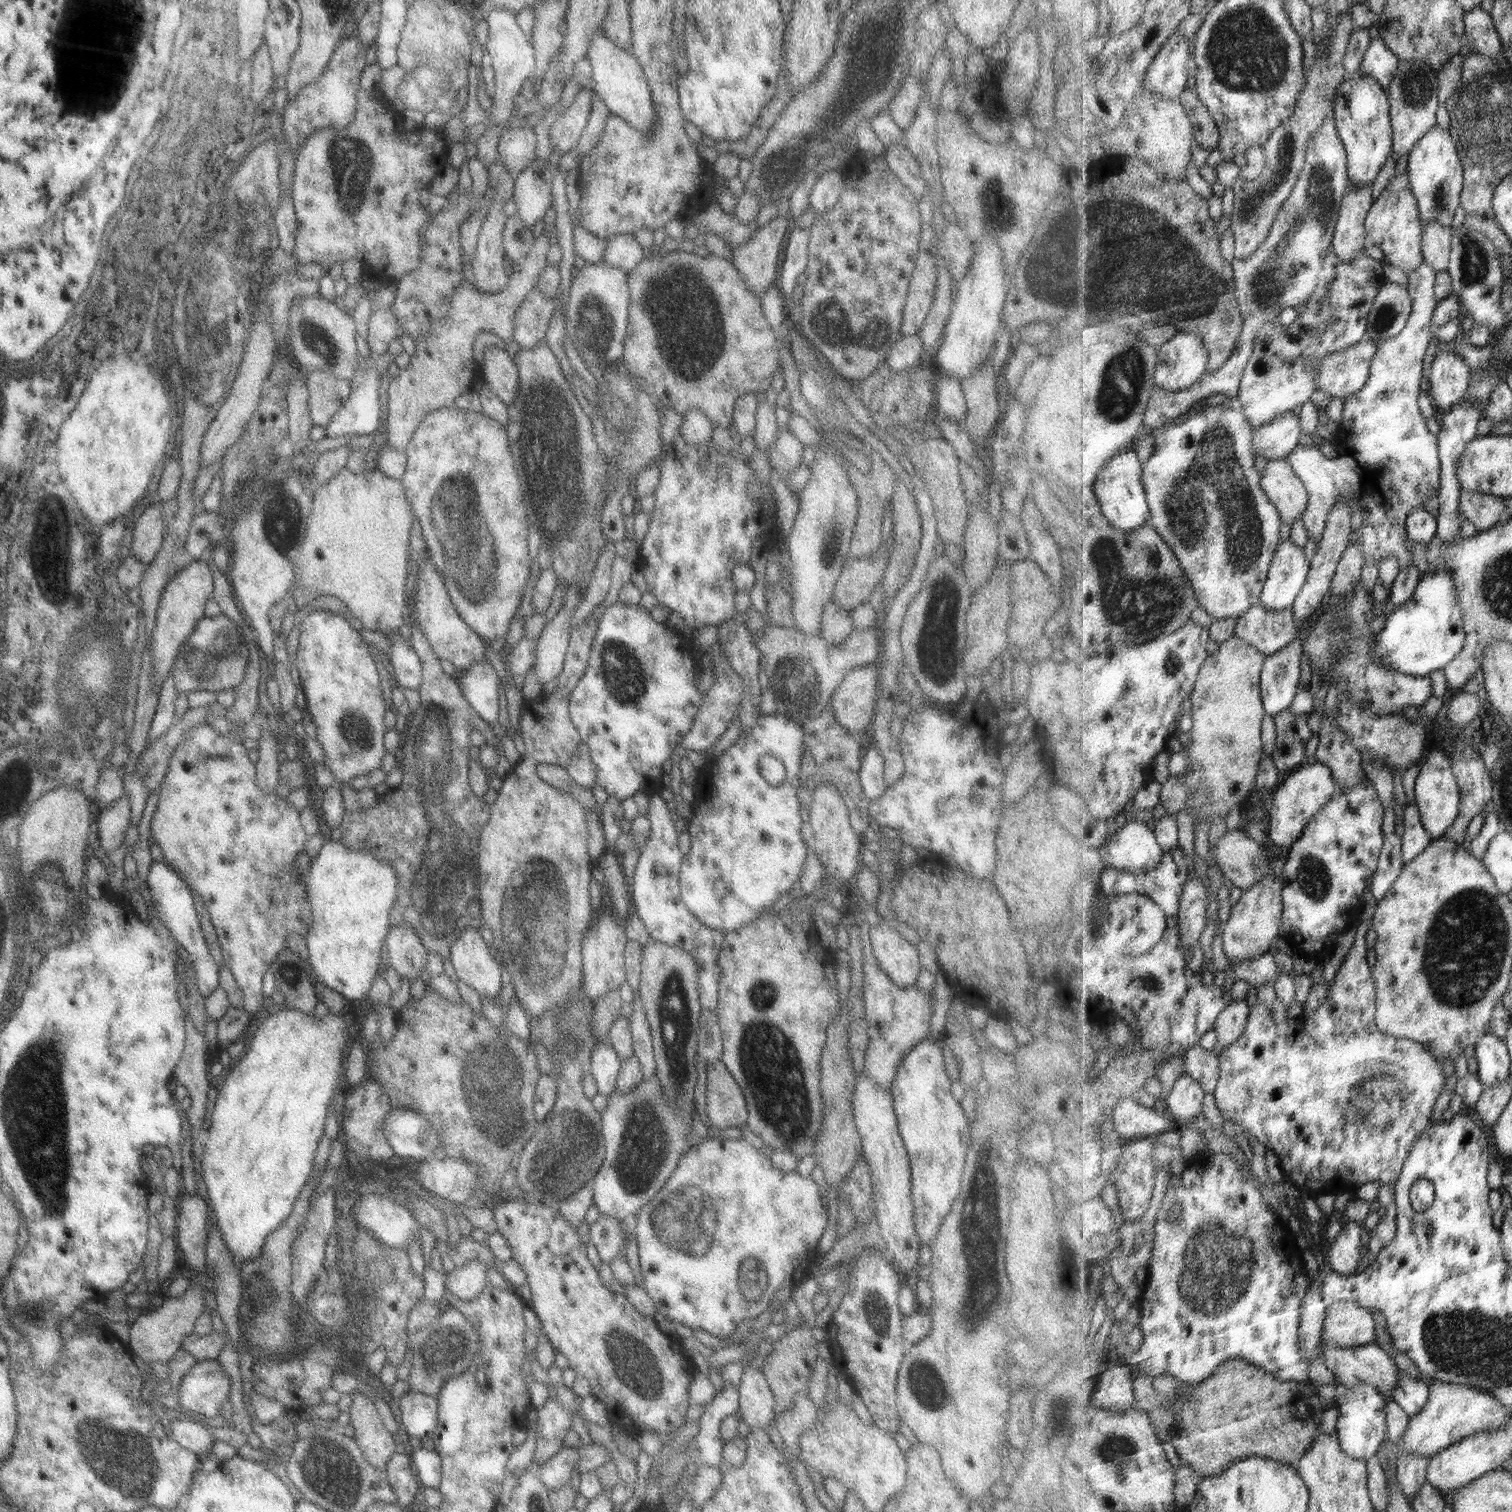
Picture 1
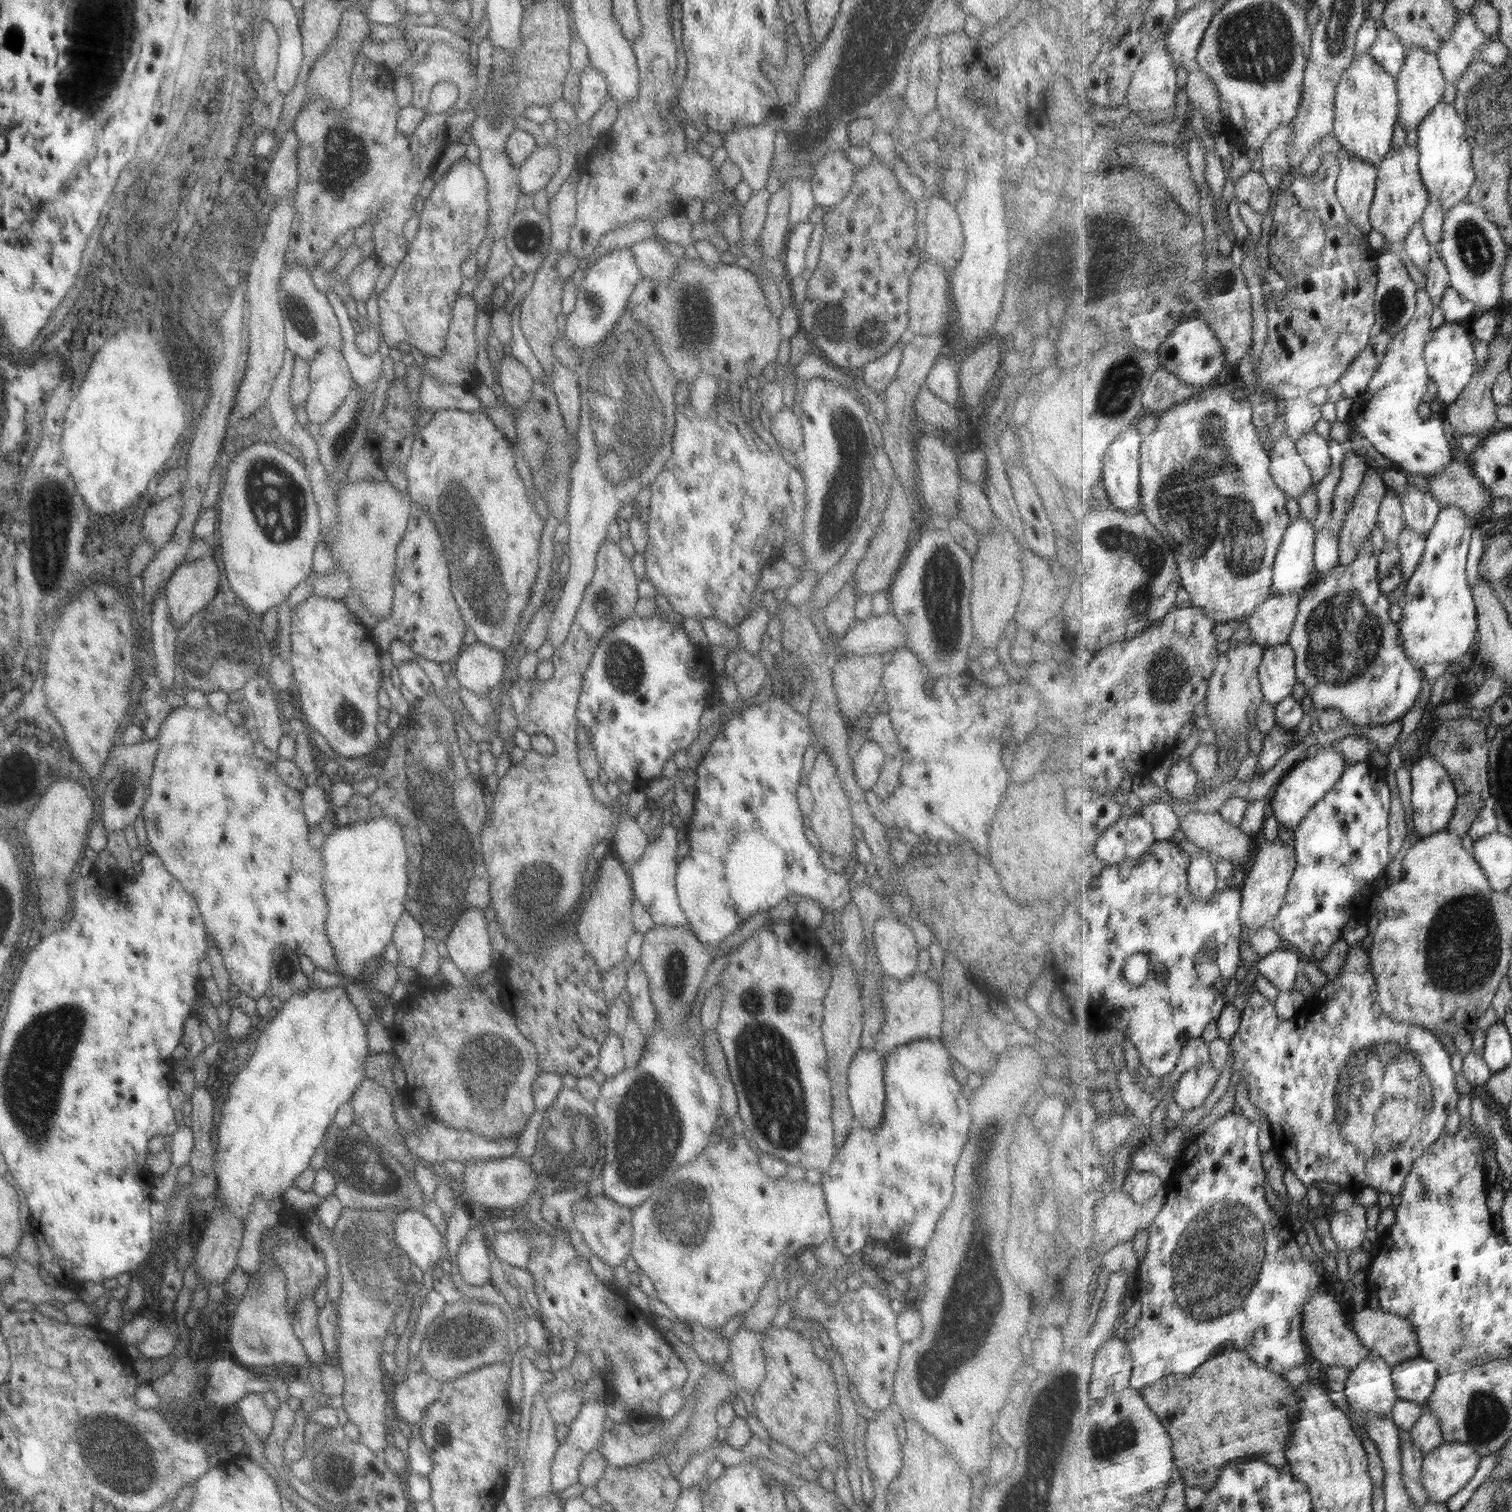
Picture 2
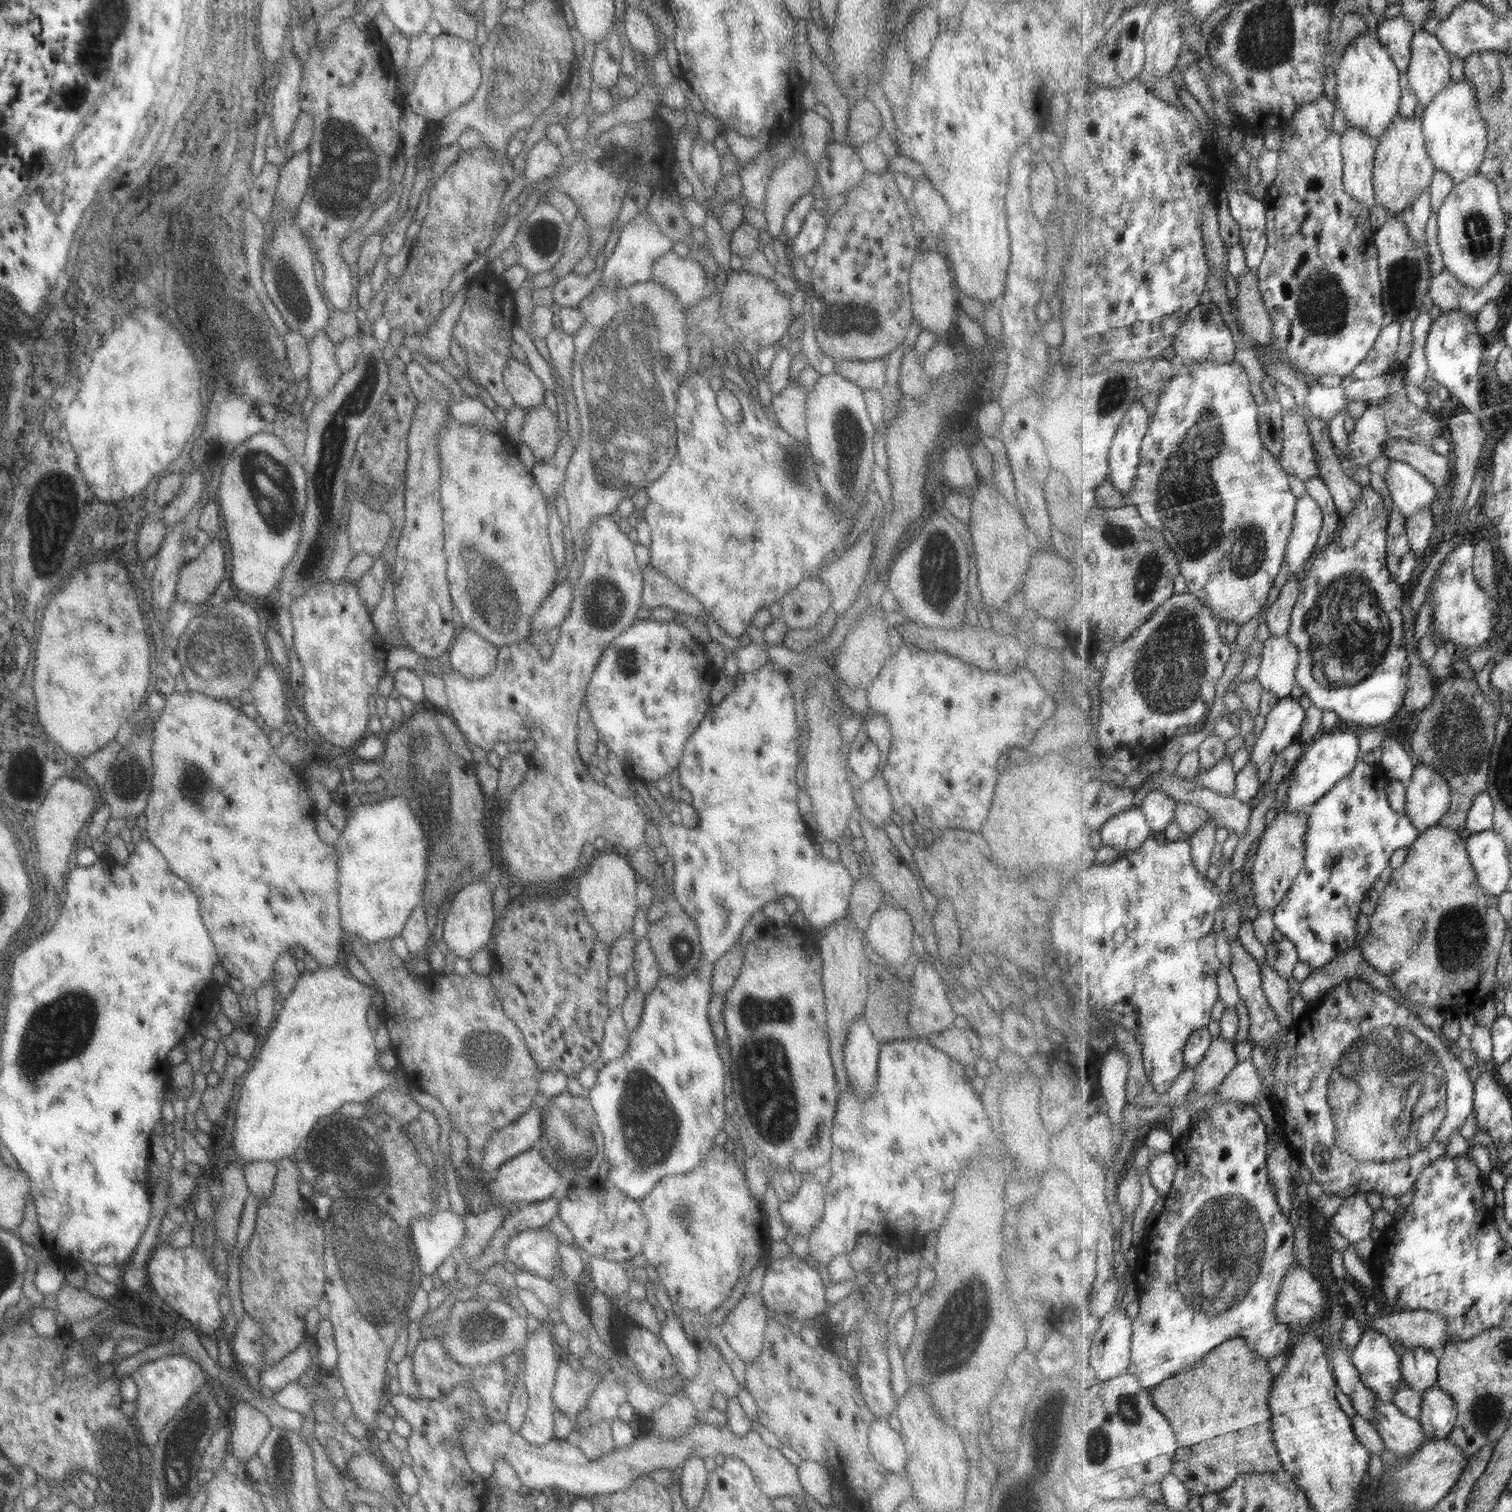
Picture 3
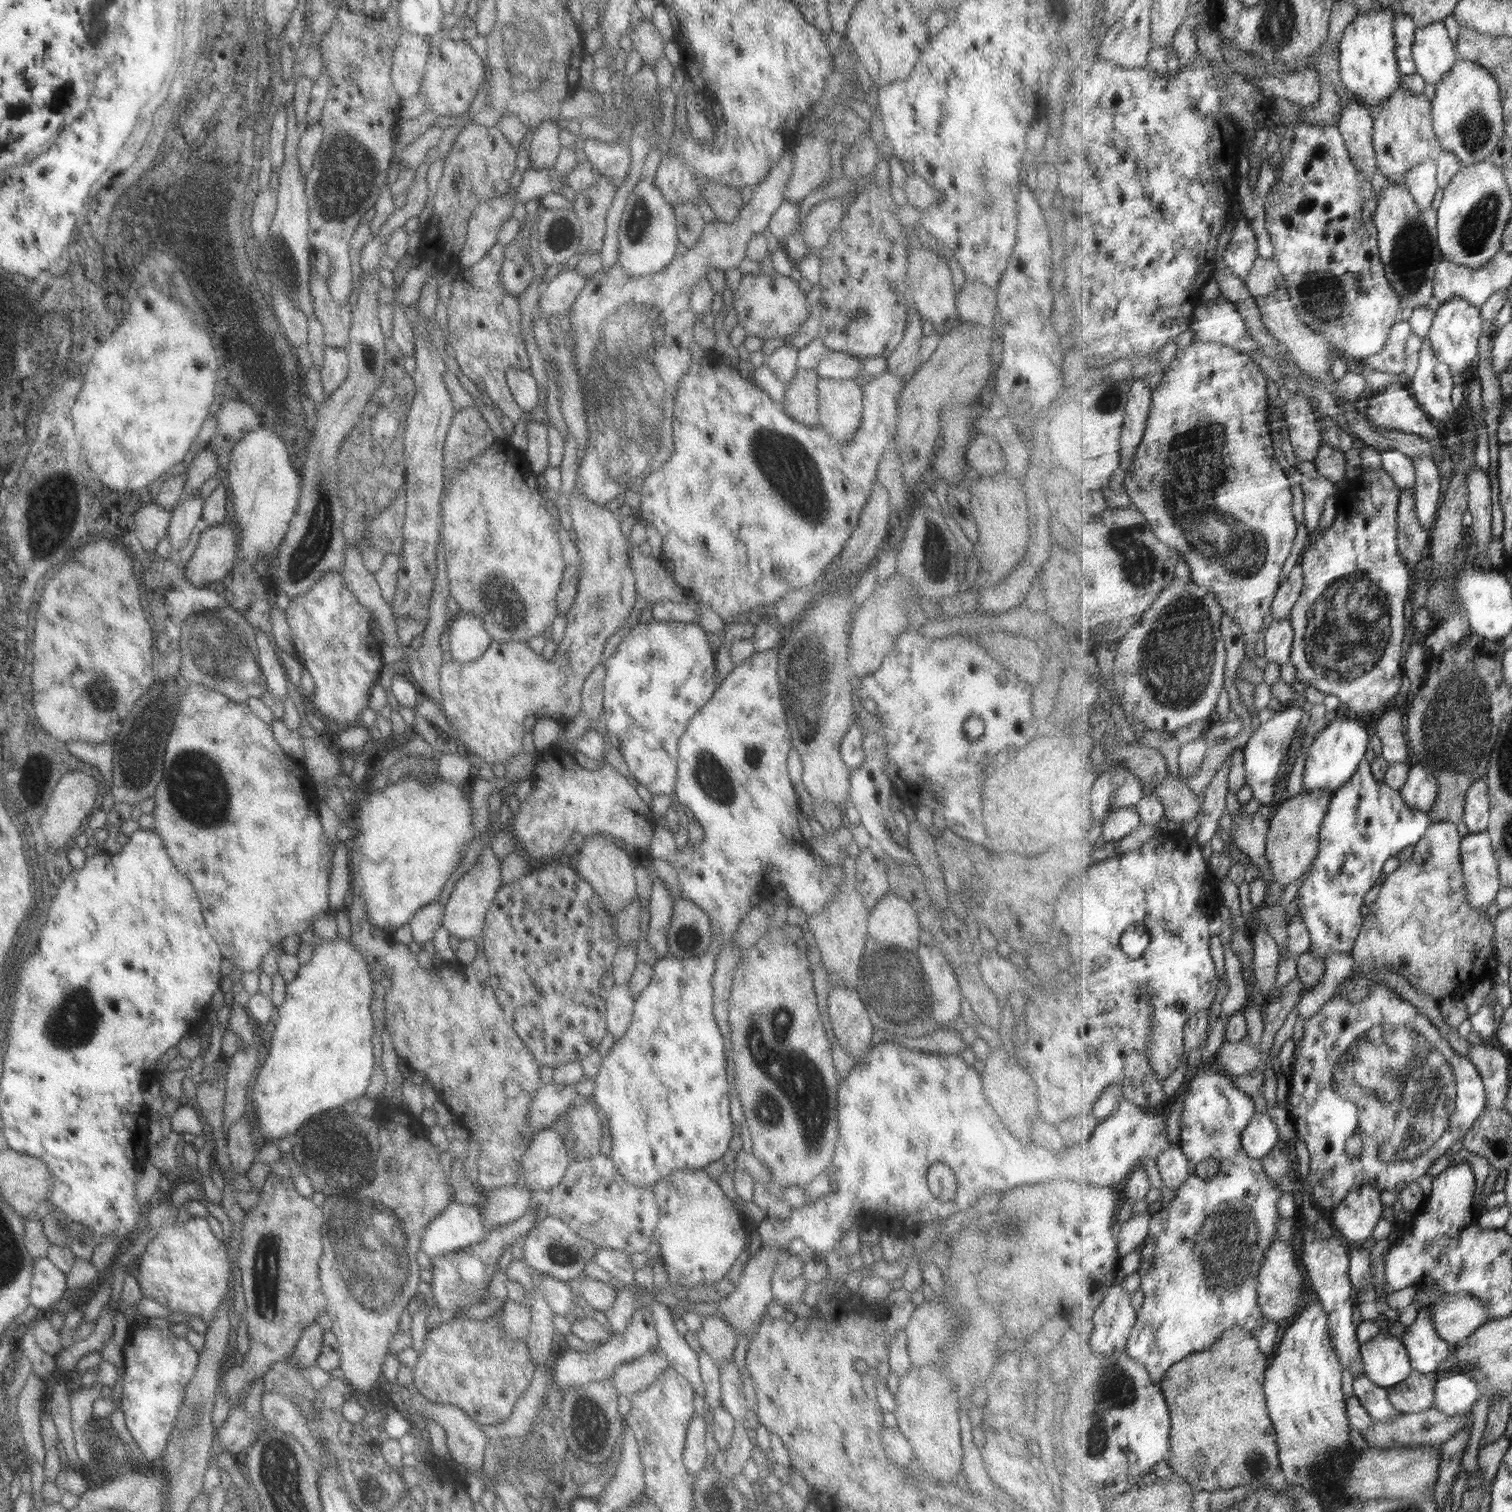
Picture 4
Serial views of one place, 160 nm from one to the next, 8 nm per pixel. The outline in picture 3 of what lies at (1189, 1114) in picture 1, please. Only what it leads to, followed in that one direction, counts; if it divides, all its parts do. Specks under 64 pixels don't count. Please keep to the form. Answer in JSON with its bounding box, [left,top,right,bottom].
[1193,1037,1238,1097]

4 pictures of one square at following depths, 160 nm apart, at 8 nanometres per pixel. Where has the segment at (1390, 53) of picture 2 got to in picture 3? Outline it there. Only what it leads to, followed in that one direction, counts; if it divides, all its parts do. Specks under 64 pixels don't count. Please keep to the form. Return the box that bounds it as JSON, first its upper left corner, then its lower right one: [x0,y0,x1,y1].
[1374,14,1415,73]

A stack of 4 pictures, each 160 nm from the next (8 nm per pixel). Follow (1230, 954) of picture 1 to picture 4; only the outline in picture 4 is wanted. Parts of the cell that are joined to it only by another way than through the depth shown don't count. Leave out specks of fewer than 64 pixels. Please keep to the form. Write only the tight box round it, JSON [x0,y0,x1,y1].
[1267,792,1334,886]

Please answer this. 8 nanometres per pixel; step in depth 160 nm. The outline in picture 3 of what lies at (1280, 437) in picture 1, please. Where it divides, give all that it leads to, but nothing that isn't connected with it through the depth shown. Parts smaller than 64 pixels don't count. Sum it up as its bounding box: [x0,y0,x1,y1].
[1306,381,1347,420]

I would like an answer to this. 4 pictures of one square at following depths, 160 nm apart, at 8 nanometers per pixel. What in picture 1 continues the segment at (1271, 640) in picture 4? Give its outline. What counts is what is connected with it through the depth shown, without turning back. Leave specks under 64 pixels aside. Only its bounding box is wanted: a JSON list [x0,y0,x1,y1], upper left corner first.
[1260,637,1303,717]

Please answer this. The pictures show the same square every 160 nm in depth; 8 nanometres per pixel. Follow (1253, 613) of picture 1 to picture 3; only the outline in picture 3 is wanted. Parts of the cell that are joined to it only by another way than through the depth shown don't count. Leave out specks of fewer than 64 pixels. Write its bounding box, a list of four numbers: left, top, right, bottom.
[1266,576,1302,637]

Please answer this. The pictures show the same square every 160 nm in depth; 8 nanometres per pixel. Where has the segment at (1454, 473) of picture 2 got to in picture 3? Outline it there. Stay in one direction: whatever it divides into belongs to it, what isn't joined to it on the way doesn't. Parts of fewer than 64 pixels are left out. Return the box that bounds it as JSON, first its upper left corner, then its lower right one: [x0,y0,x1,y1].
[1384,438,1454,490]

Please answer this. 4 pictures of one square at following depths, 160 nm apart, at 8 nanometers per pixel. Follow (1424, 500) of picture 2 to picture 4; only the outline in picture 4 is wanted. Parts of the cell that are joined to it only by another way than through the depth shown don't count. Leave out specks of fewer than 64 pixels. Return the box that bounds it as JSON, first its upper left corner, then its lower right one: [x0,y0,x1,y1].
[1381,450,1418,492]

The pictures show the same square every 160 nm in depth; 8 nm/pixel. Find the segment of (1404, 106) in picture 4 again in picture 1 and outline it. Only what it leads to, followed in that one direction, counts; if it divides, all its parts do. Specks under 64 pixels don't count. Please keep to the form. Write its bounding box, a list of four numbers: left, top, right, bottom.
[1366,168,1424,274]

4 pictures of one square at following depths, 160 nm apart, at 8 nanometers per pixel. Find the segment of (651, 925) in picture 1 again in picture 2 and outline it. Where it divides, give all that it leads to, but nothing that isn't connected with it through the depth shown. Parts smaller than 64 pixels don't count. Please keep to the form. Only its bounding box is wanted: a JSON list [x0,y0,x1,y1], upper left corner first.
[628,824,690,931]

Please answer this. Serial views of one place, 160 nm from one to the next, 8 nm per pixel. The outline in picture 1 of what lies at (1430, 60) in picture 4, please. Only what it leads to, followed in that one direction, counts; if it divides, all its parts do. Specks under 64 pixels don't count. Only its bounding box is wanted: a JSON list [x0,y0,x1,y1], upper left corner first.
[1388,60,1439,160]

